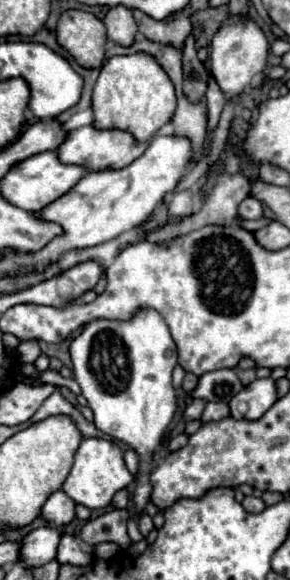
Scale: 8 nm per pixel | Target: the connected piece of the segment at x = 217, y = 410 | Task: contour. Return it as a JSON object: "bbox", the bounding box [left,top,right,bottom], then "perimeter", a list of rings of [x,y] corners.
{"bbox":[201,402,229,424],"perimeter":[[[207,402],[205,410],[203,410],[203,416],[201,416],[201,422],[207,424],[207,422],[215,422],[215,420],[223,420],[229,416],[229,406],[227,404],[219,404],[219,402]]]}

